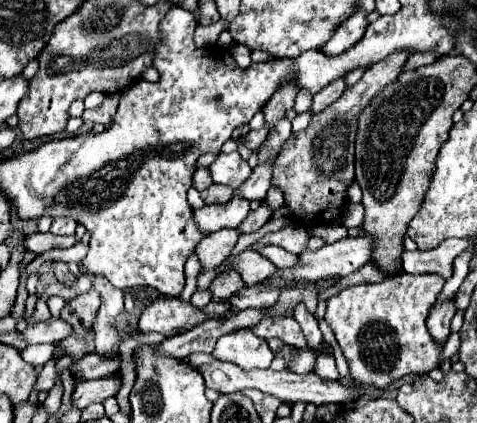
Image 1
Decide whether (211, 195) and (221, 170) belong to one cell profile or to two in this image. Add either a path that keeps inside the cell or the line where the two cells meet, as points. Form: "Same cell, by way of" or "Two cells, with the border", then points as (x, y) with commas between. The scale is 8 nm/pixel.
Two cells, with the border (213, 183), (221, 184), (224, 186), (230, 186), (230, 188), (233, 188), (237, 191)

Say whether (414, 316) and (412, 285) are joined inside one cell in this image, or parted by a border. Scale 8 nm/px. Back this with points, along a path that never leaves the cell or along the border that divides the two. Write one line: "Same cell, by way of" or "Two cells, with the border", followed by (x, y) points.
Same cell, by way of (409, 301)

